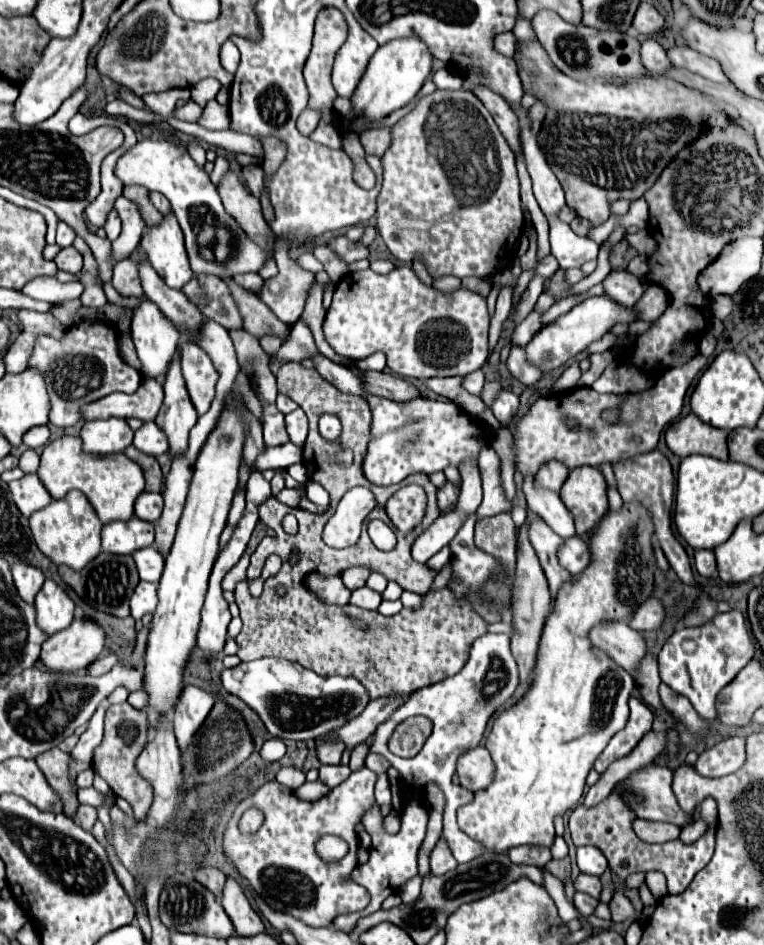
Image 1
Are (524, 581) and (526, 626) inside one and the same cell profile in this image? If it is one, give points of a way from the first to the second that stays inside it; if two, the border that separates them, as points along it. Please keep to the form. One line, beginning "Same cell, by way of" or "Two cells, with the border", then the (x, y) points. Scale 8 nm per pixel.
Same cell, by way of (519, 621)

